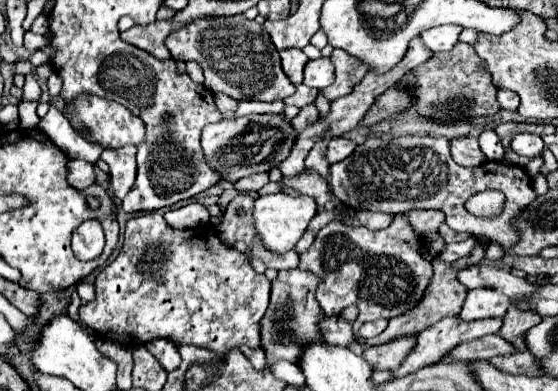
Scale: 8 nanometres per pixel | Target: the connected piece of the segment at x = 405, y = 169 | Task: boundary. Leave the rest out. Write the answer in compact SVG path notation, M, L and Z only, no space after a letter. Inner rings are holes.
M402 136L402 138L368 138L364 144L360 144L354 154L350 154L346 160L340 160L336 164L330 166L330 178L328 178L328 184L330 184L330 194L336 198L336 202L348 206L348 208L354 208L354 210L370 210L370 212L390 212L390 214L404 214L404 212L410 212L410 210L418 210L418 208L424 208L424 210L440 210L446 214L446 224L456 230L456 232L468 232L468 234L486 234L490 240L496 240L504 246L514 246L518 240L520 240L520 234L516 234L516 228L512 228L512 220L516 214L520 214L520 210L526 210L528 204L534 202L536 194L532 190L532 184L530 184L530 176L526 174L524 168L520 166L506 166L502 162L486 162L482 166L476 166L476 168L464 168L464 166L458 166L452 156L450 156L450 146L448 146L448 138L432 138L432 136ZM488 188L494 188L494 190L500 190L504 192L506 196L506 206L504 206L504 212L498 216L498 218L478 218L478 216L472 216L466 208L464 208L464 202L482 192L482 190L488 190Z

